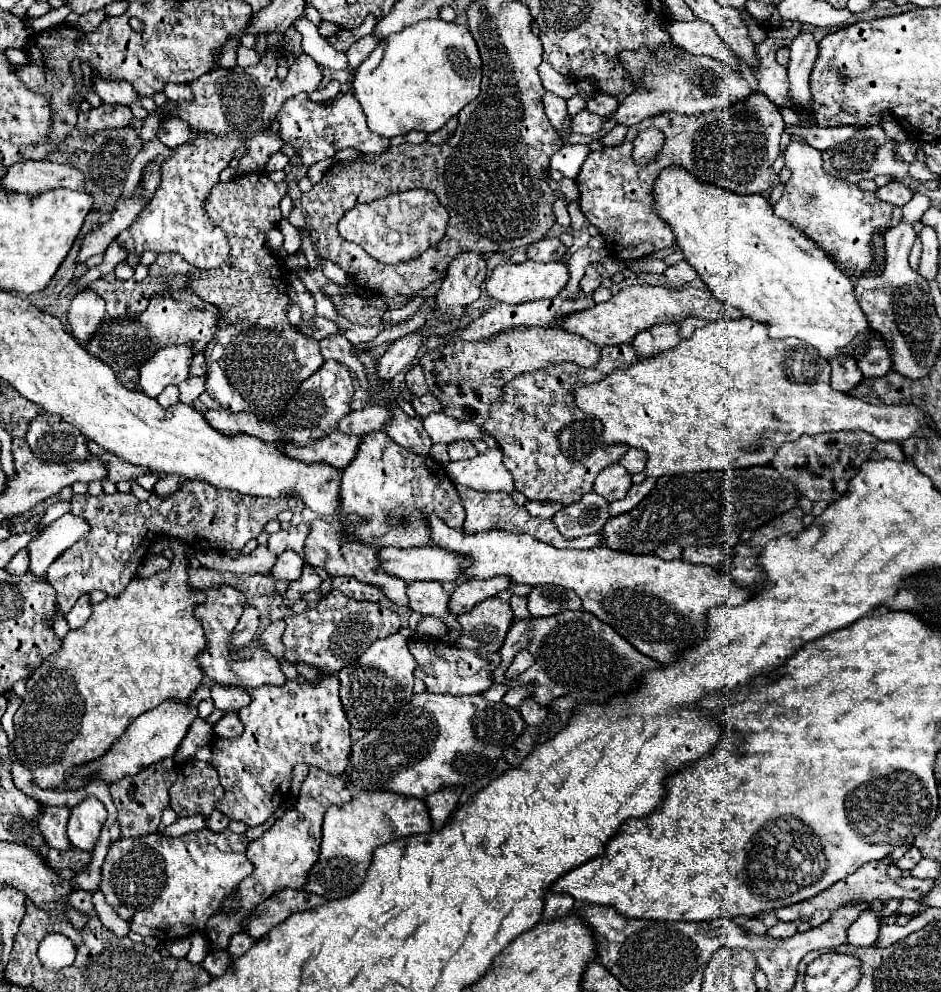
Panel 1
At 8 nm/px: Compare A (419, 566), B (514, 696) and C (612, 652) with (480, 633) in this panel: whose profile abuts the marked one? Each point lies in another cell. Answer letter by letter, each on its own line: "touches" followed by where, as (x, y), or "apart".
A: apart
B: apart
C: touches (505, 635)

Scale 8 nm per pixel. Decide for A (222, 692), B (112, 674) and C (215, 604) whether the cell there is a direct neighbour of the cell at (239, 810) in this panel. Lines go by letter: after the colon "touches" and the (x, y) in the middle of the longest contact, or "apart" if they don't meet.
A: touches (247, 703)
B: apart
C: touches (267, 684)

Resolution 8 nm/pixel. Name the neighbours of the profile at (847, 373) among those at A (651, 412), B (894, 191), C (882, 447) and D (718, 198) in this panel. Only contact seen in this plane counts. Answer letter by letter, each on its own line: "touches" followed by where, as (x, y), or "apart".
A: touches (830, 380)
B: apart
C: apart
D: touches (841, 353)

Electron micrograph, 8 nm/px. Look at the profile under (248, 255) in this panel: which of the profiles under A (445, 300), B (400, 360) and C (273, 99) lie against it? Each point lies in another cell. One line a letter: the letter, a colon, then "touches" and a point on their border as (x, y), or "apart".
A: apart
B: apart
C: touches (213, 224)

